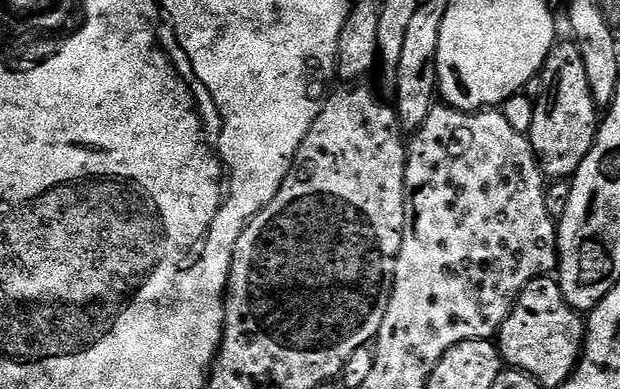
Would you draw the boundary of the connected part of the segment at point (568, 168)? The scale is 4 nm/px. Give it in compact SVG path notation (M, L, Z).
M556 43L552 47L543 64L541 76L543 90L539 92L534 102L535 110L531 113L531 150L539 161L544 178L570 179L593 147L601 113L593 99L593 91L589 91L589 79L585 75L581 51L573 43Z

